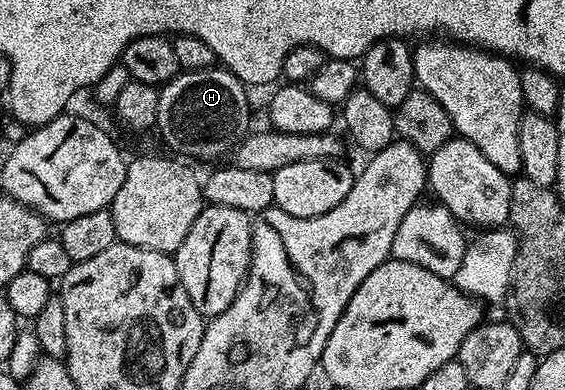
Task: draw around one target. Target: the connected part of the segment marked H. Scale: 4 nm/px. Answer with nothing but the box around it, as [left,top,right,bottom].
[156,66,250,161]

